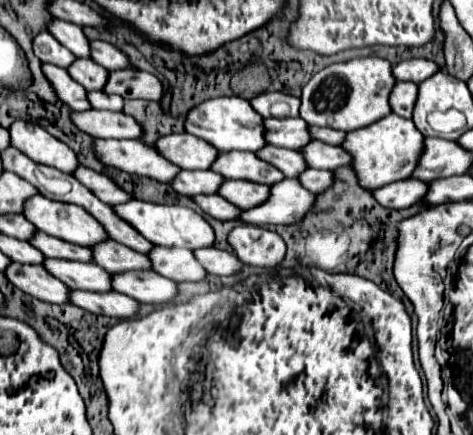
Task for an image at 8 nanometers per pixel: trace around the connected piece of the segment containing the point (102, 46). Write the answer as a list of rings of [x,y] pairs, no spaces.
[[[92,40],[92,60],[108,70],[136,70],[136,66],[130,62],[128,54],[124,54],[120,48],[108,42]]]

